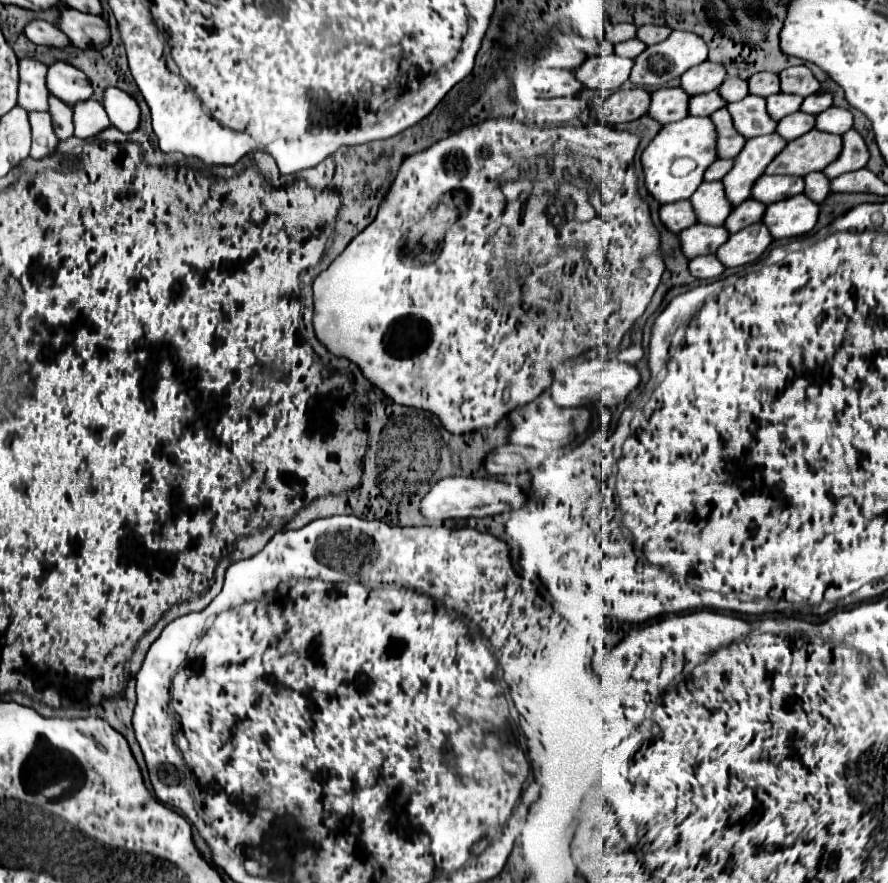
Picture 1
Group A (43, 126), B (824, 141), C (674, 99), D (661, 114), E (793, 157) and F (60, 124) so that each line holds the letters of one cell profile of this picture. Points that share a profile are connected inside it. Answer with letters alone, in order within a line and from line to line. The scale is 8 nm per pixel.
A
B E
C D
F

